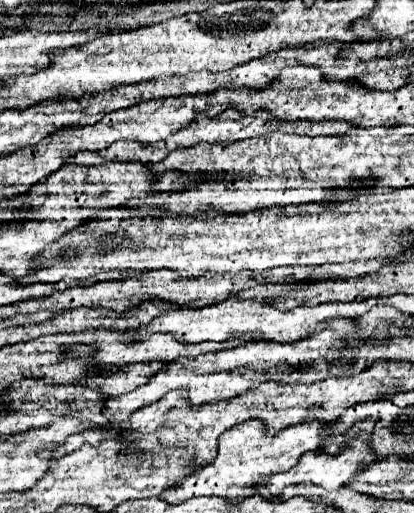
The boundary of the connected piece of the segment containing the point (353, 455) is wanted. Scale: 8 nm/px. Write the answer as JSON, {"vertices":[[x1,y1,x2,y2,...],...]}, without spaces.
{"vertices":[[361,420,361,422,355,422,353,424,353,430,349,430,349,434,345,434,345,444,341,448,341,452,337,456,331,456,323,450,317,450,317,454,305,454,303,458,307,462,299,462,297,466,293,466,291,470,287,472,281,472,281,474,273,474,269,480,267,480,267,490,271,492,271,496,279,496,283,488,291,486,291,484,301,484,301,482,313,482,315,486,321,486,325,490,337,490,341,488,361,466,367,466,371,462,377,460,375,456,375,450,369,446,369,442,361,440,359,438,359,432,367,432,371,434,373,430,373,420]]}

